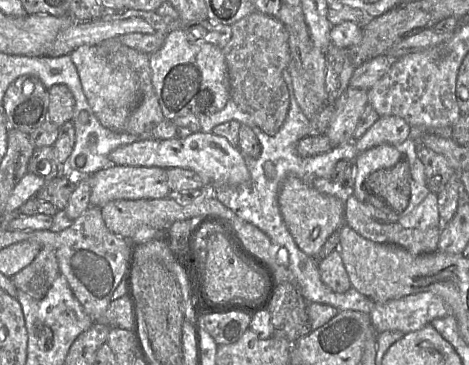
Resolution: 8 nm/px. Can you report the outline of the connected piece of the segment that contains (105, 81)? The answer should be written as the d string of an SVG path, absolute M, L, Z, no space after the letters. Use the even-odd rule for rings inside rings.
M83 45L70 53L75 64L84 94L99 122L111 131L123 131L129 115L138 105L144 93L152 87L149 55L128 46L122 46L116 51L107 51L99 45Z

